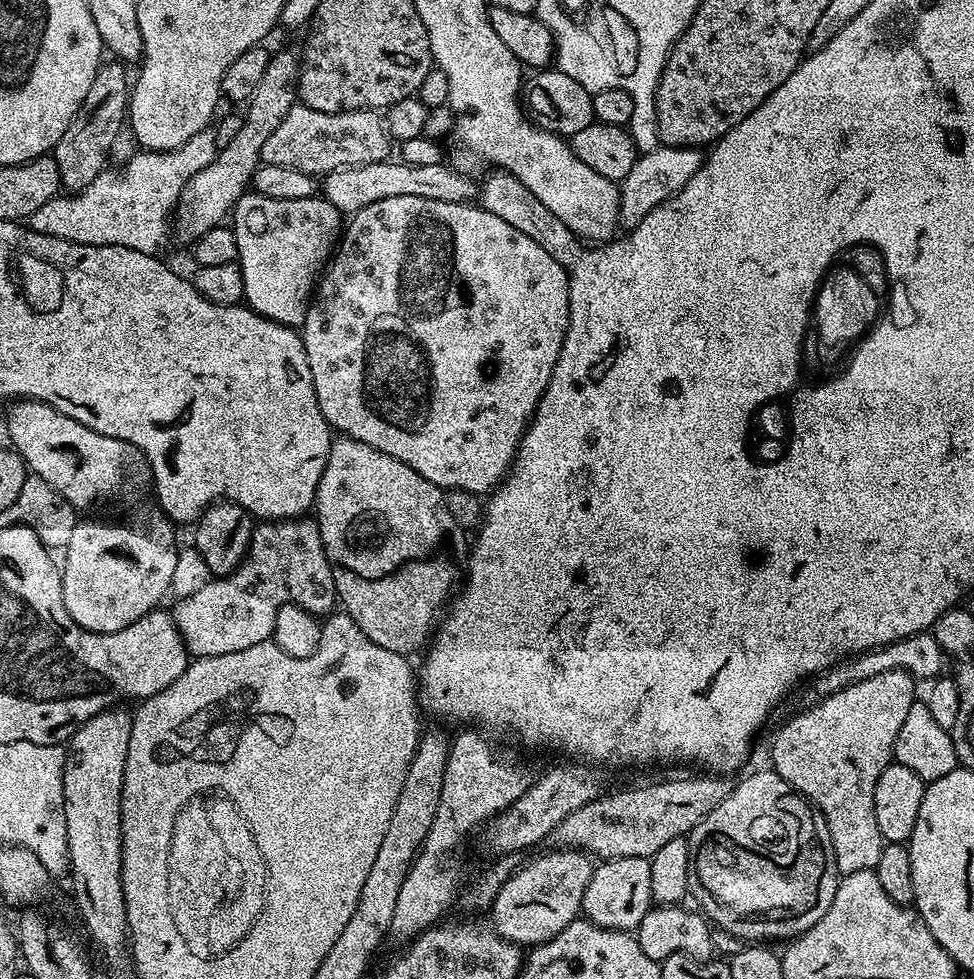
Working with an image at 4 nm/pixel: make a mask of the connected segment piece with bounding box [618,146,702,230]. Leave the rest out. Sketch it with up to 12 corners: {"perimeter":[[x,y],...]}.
{"perimeter":[[656,146],[618,184],[620,224],[638,226],[694,178],[698,148]]}

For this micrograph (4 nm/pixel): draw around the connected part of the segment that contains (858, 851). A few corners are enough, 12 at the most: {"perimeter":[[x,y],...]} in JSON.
{"perimeter":[[874,674],[790,717],[771,767],[824,816],[840,876],[886,841],[874,786],[917,703]]}

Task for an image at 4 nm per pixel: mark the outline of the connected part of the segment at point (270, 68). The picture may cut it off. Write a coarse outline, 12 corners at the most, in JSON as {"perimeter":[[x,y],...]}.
{"perimeter":[[300,57],[269,59],[242,130],[194,174],[174,232],[194,242],[249,191],[260,148],[297,103]]}

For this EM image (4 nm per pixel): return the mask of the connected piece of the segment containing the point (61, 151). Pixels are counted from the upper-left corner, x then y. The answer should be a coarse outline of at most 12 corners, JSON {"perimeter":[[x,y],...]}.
{"perimeter":[[101,63],[56,143],[60,183],[81,192],[109,167],[130,76]]}

